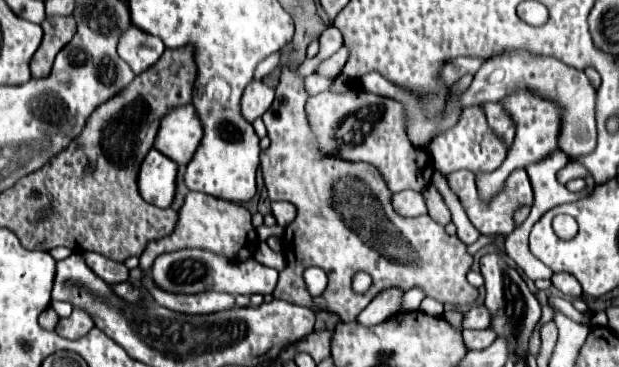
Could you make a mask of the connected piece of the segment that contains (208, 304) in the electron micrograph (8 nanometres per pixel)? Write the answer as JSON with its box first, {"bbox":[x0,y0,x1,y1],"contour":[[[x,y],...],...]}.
{"bbox":[145,280,235,314],"contour":[[[147,280],[145,284],[155,302],[161,306],[167,306],[173,312],[179,314],[215,314],[223,310],[231,310],[235,306],[235,298],[229,294],[163,294],[163,290],[155,290],[155,284]]]}

